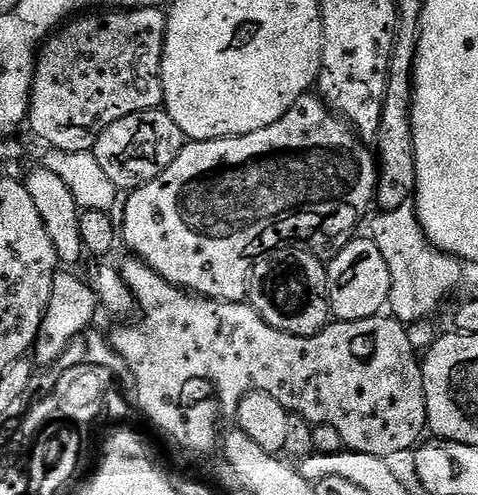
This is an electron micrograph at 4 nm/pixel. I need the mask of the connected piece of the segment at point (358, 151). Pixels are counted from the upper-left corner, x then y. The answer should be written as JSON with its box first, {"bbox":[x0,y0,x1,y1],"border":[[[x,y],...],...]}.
{"bbox":[120,93,378,302],"border":[[[313,93],[304,95],[276,124],[268,124],[268,128],[260,128],[260,132],[248,132],[248,136],[236,136],[235,138],[217,138],[216,140],[204,140],[203,142],[187,141],[183,145],[180,156],[156,176],[148,184],[144,184],[138,190],[129,191],[126,207],[122,210],[122,222],[120,218],[120,238],[126,241],[131,255],[137,256],[147,262],[154,271],[164,280],[168,280],[173,286],[180,286],[183,290],[189,290],[200,294],[204,298],[215,298],[225,302],[245,302],[248,298],[248,287],[250,285],[250,273],[255,261],[271,252],[285,247],[291,238],[291,243],[305,248],[311,254],[317,254],[323,259],[329,260],[345,247],[351,238],[355,237],[358,225],[367,221],[371,213],[370,205],[376,202],[376,191],[378,189],[378,164],[371,147],[361,141],[353,129],[333,110],[327,108],[321,97]]]}

